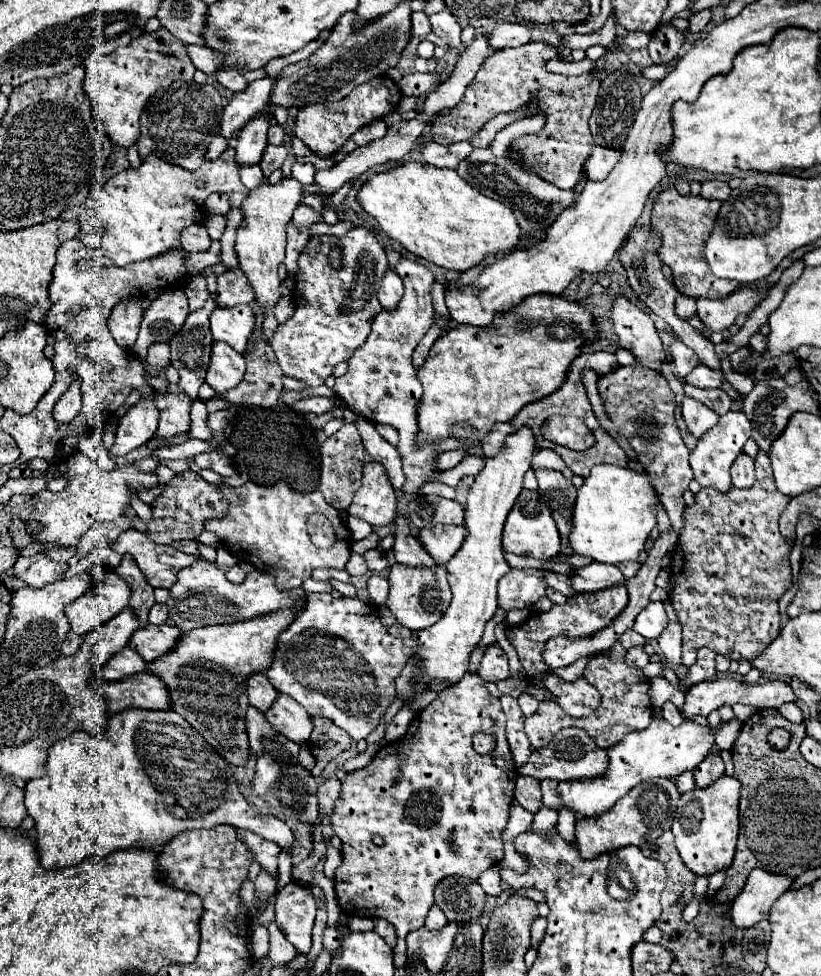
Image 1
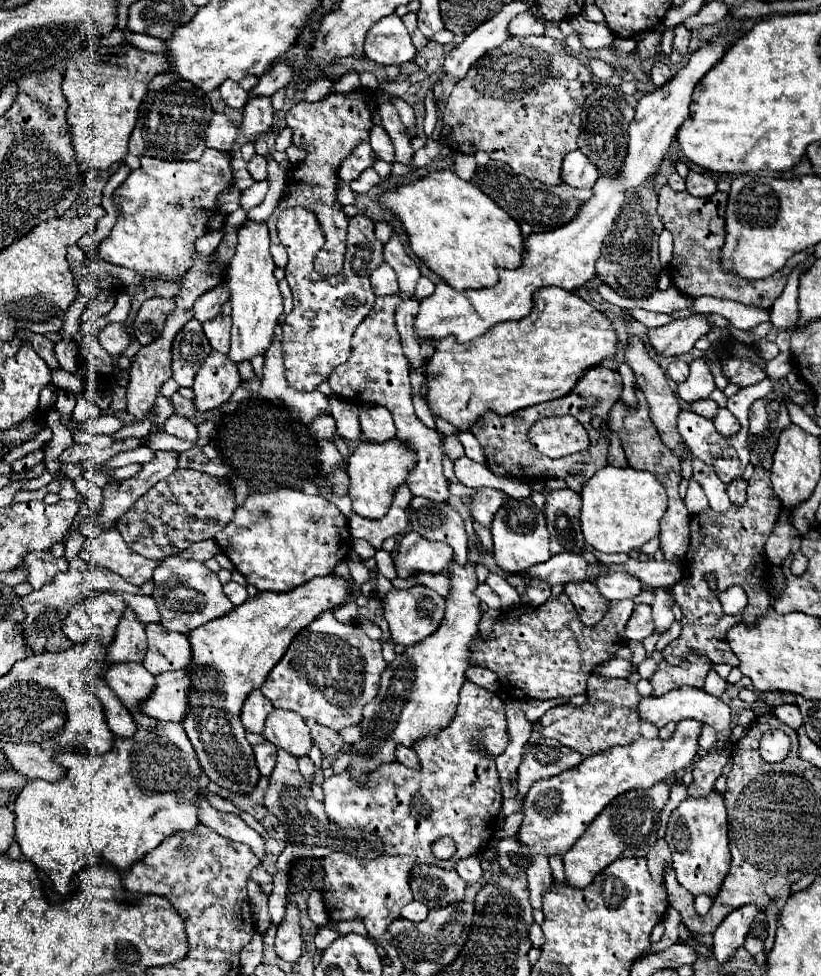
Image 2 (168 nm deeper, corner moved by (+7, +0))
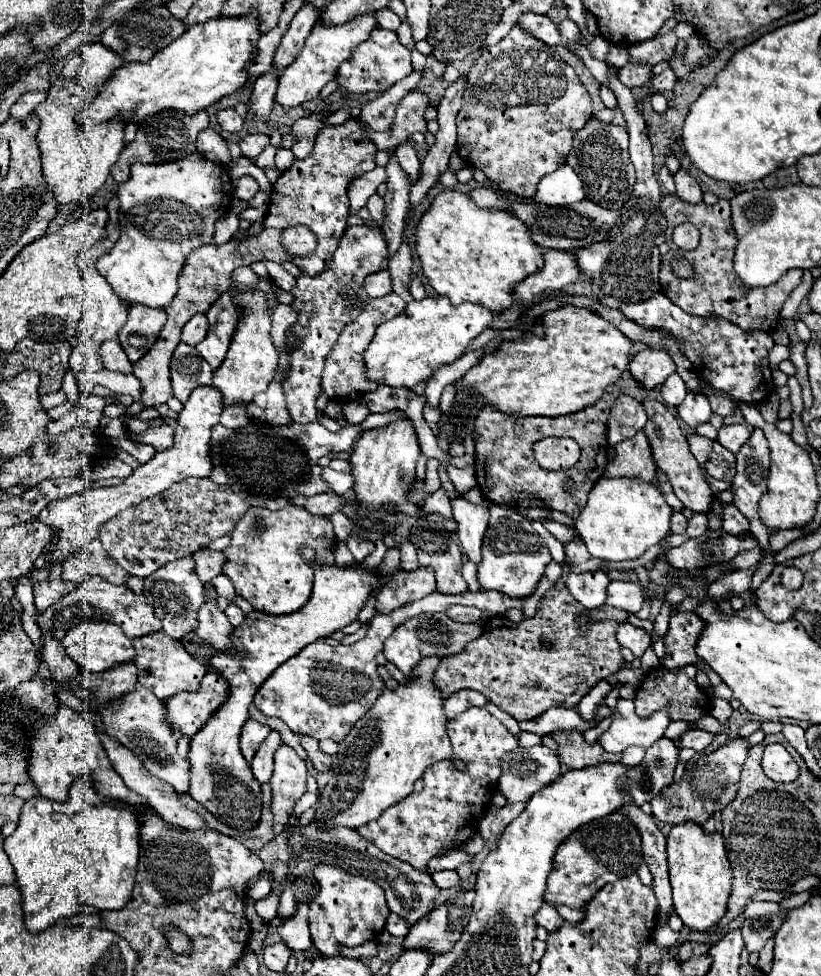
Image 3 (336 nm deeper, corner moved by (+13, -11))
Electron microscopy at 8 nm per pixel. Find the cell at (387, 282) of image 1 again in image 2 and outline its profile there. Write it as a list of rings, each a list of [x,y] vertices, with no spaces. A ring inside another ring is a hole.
[[[383,263],[381,267],[377,267],[373,273],[371,273],[371,285],[373,285],[373,293],[377,297],[387,297],[387,295],[395,295],[399,291],[399,285],[397,285],[397,275],[395,271]]]

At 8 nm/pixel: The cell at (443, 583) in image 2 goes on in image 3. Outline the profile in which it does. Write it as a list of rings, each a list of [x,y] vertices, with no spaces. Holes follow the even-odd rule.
[[[451,606],[445,614],[455,622],[465,622],[465,624],[481,622],[479,608],[471,608],[471,606]]]

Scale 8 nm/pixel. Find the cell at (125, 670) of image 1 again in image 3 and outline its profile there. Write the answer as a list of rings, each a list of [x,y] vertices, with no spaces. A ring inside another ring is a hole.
[[[137,686],[135,692],[129,692],[121,700],[111,702],[107,708],[99,710],[99,714],[107,728],[107,734],[129,748],[133,754],[137,754],[149,774],[165,780],[177,794],[189,792],[189,760],[177,754],[177,740],[167,724],[165,702],[153,698],[153,694],[149,694],[149,690],[145,690],[143,686]]]

